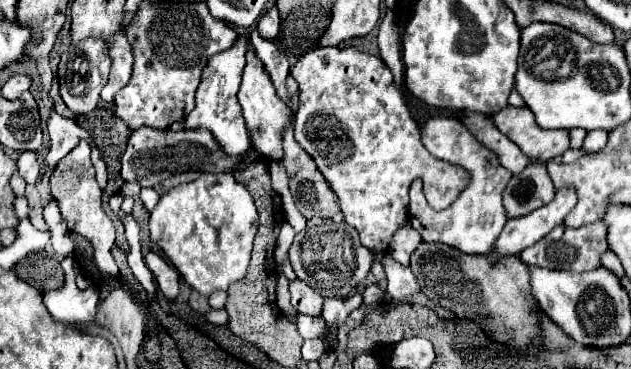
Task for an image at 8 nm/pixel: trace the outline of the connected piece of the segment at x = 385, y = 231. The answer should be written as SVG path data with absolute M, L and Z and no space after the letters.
M353 46L315 48L291 68L291 76L299 82L299 110L293 116L295 140L311 154L317 168L339 198L345 222L359 232L361 244L375 252L385 252L393 234L409 220L409 186L415 178L423 182L425 198L435 210L443 210L455 202L467 184L467 174L433 158L421 144L419 128L405 104L403 88L395 84L389 66L371 54L363 54Z

